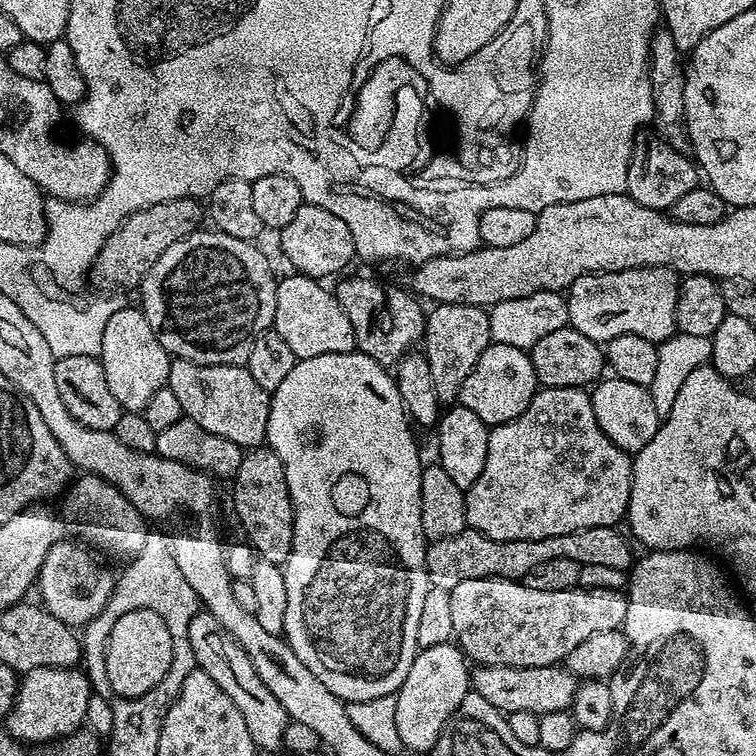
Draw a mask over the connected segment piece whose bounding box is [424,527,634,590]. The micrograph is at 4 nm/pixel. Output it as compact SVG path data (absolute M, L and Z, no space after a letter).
M467 527L450 538L431 541L424 553L424 565L428 571L429 585L449 590L458 586L458 582L466 582L466 578L500 576L504 580L520 580L530 574L534 566L550 562L550 558L574 558L574 562L582 566L611 566L613 570L627 573L634 563L634 555L628 545L629 537L616 531L620 530L615 527L587 528L541 540L491 540L486 534Z

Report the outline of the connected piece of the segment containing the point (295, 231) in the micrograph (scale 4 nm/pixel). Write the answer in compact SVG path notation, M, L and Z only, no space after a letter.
M306 202L294 214L294 219L282 229L279 229L280 248L284 256L293 264L295 271L302 276L325 278L335 272L343 273L351 260L357 259L354 238L350 234L350 226L338 218L338 214L330 214L330 210L322 210L322 206L314 206Z

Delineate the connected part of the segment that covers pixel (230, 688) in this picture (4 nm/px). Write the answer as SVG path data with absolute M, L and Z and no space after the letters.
M207 610L196 613L190 624L188 637L192 652L196 656L195 667L210 674L210 678L214 678L214 682L218 682L218 686L226 690L230 702L234 702L234 706L242 710L242 718L246 718L246 730L250 730L250 738L257 749L264 751L265 748L268 752L274 751L275 748L279 749L284 743L286 726L290 718L282 702L278 702L278 698L270 694L266 682L258 678L258 670L254 670L254 662L250 662L246 650L242 650L239 642L225 628L220 627L220 623Z

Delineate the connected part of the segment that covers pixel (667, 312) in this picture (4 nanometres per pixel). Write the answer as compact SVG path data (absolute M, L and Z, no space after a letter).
M631 268L621 272L594 272L566 289L568 323L586 338L607 342L618 334L638 334L660 345L677 331L676 303L681 277L668 268Z

